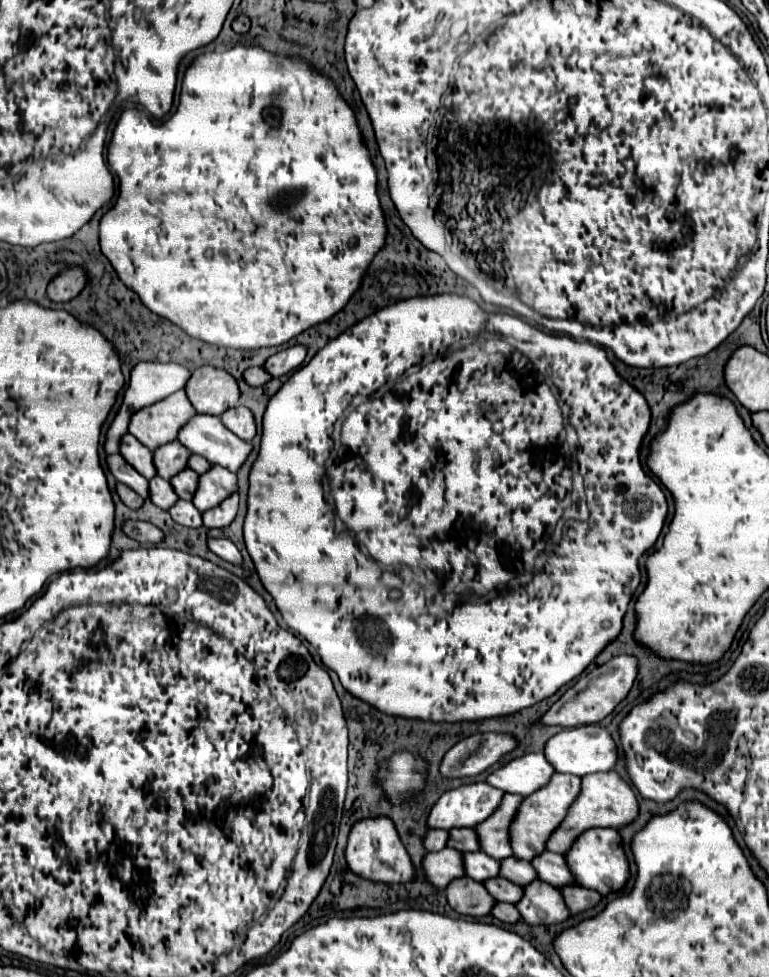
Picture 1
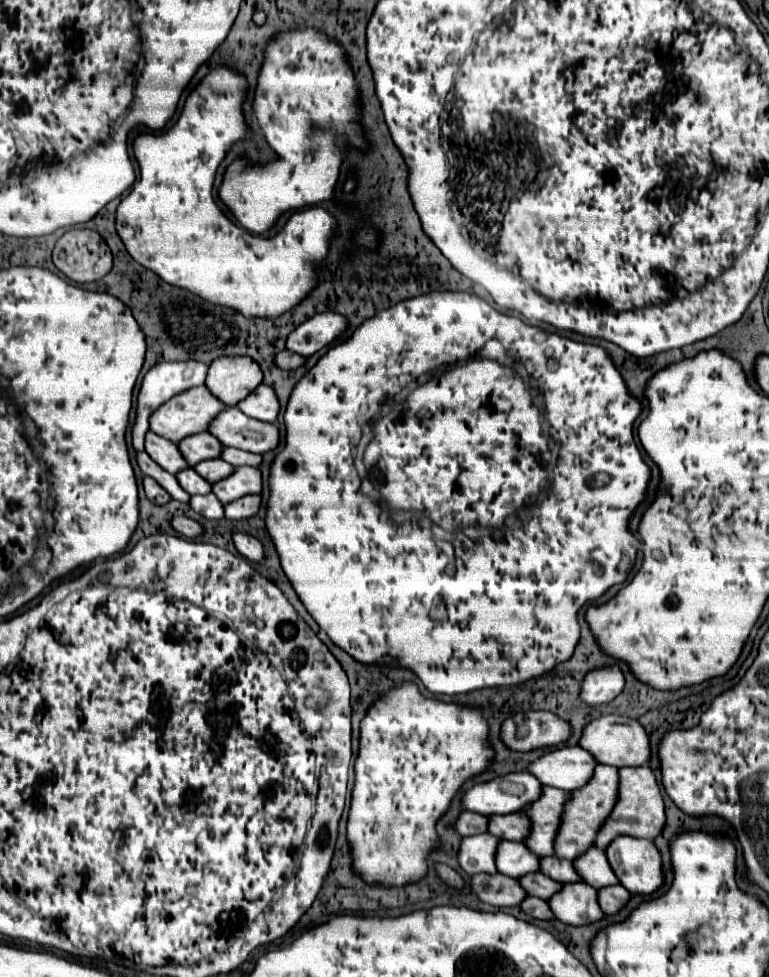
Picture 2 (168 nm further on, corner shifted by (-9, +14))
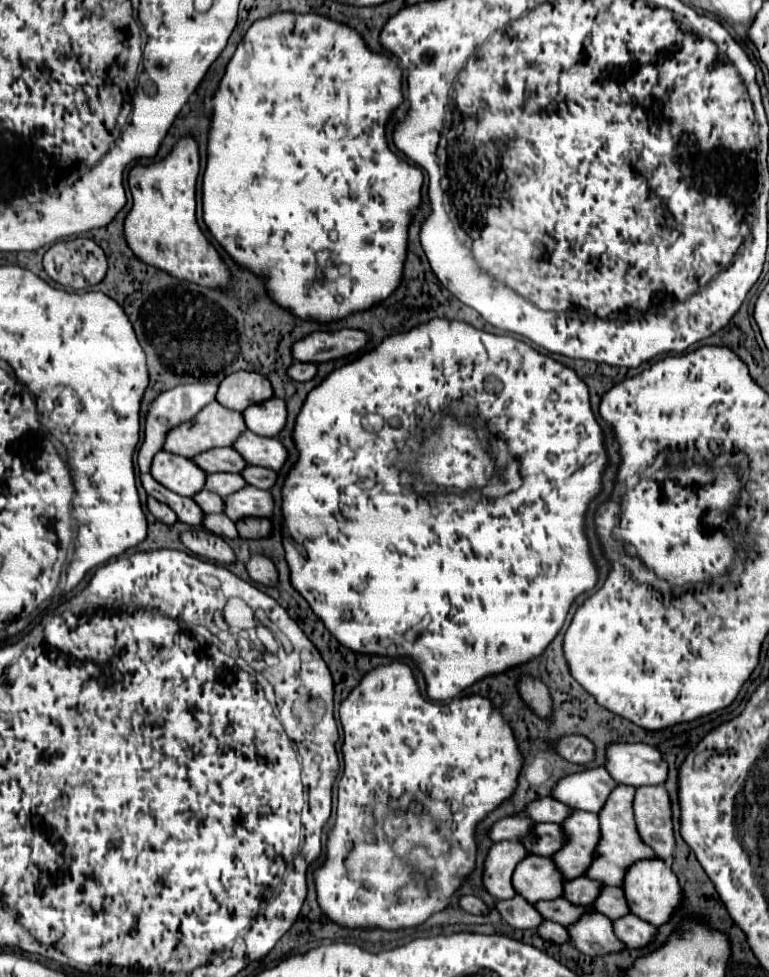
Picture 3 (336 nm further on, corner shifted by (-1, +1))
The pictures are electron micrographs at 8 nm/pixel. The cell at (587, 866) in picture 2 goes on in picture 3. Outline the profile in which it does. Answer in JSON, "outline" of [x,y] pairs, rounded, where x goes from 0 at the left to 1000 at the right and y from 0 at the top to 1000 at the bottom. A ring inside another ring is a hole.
{"outline":[[[784,906],[782,910],[784,912],[779,912],[779,916],[769,924],[769,928],[776,930],[779,934],[789,937],[792,941],[800,941],[805,937],[815,937],[818,928],[815,928],[815,922],[810,920],[810,912],[805,908],[795,908],[795,906]]]}

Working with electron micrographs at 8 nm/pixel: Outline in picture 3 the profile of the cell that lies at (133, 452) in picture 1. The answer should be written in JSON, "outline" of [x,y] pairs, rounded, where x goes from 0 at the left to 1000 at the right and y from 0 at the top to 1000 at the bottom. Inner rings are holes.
{"outline":[[[207,462],[196,474],[196,486],[230,507],[254,507],[267,498],[267,484],[248,472],[217,462]]]}

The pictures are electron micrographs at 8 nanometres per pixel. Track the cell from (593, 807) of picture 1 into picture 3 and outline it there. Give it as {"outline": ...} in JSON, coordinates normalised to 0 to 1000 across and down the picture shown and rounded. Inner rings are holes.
{"outline":[[[828,806],[823,834],[834,861],[849,869],[857,879],[870,879],[878,869],[878,859],[873,846],[873,824],[865,806]]]}

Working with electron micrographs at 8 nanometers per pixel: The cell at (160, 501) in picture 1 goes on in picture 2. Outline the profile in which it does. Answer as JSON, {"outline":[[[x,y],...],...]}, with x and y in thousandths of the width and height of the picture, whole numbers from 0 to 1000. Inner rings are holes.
{"outline":[[[251,479],[235,481],[235,483],[230,485],[230,491],[233,491],[235,499],[243,502],[248,508],[251,508],[251,506],[272,506],[272,504],[274,504],[274,495],[272,495],[267,489],[261,489]]]}

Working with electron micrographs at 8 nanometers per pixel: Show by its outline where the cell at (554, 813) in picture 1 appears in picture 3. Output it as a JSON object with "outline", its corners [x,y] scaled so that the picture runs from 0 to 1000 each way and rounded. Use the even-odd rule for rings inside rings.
{"outline":[[[800,803],[797,810],[792,812],[784,828],[779,830],[779,844],[782,844],[782,857],[774,867],[774,877],[763,892],[758,894],[766,900],[784,902],[789,906],[808,908],[810,904],[810,892],[826,881],[826,879],[847,879],[852,877],[844,867],[839,867],[826,851],[826,840],[823,840],[823,810],[826,806],[821,803]]]}

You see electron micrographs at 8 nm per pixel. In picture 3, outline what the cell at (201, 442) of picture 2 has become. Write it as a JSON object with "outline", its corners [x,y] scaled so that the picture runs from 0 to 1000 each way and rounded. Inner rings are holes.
{"outline":[[[282,458],[274,462],[267,462],[261,466],[254,466],[251,472],[256,478],[261,478],[269,484],[282,484],[282,482],[298,482],[298,484],[311,484],[321,476],[311,464],[306,464],[300,458]]]}

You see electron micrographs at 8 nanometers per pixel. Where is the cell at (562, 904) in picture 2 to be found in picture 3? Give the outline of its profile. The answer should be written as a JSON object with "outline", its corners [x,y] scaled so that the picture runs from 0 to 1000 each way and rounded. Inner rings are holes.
{"outline":[[[779,932],[758,934],[748,945],[737,947],[740,963],[761,977],[784,977],[810,971],[813,967],[795,955],[795,941]]]}

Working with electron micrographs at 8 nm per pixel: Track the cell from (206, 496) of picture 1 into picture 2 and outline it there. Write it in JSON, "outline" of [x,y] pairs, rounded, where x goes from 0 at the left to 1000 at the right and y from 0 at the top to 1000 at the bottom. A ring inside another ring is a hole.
{"outline":[[[313,477],[293,491],[277,495],[277,504],[290,516],[306,514],[321,506],[339,506],[339,502],[342,502],[339,483],[326,477]]]}

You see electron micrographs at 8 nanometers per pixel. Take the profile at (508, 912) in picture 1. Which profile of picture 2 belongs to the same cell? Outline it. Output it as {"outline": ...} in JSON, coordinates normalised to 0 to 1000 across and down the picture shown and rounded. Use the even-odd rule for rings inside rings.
{"outline":[[[693,917],[683,919],[683,921],[678,923],[678,931],[680,931],[683,936],[688,936],[691,940],[698,940],[698,942],[717,942],[717,940],[719,940],[717,929],[714,929],[711,923],[704,921],[704,919],[693,919]]]}

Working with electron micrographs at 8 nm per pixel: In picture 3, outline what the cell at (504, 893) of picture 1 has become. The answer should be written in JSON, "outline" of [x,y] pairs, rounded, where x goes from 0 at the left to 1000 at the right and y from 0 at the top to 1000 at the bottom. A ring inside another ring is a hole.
{"outline":[[[732,918],[717,920],[717,922],[701,922],[696,924],[696,930],[706,937],[706,941],[717,941],[727,947],[737,947],[748,943],[748,937],[753,937],[753,932],[758,932],[758,928],[748,928],[745,924],[740,924]]]}

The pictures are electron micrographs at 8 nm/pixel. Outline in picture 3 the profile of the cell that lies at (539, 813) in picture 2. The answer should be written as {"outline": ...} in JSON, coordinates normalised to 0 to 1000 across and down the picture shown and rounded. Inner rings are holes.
{"outline":[[[750,828],[730,842],[732,867],[719,873],[717,879],[722,879],[722,887],[727,887],[735,900],[758,896],[763,883],[769,883],[774,863],[779,861],[779,840],[774,834],[776,832]]]}

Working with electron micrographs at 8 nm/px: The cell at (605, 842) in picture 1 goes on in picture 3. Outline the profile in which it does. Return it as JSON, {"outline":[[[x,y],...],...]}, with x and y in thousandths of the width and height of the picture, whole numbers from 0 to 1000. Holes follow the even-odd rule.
{"outline":[[[834,879],[818,885],[810,898],[810,914],[813,914],[821,934],[831,937],[836,943],[852,949],[862,947],[880,932],[883,922],[886,922],[886,910],[883,910],[880,898],[873,892],[873,887],[860,879]]]}

